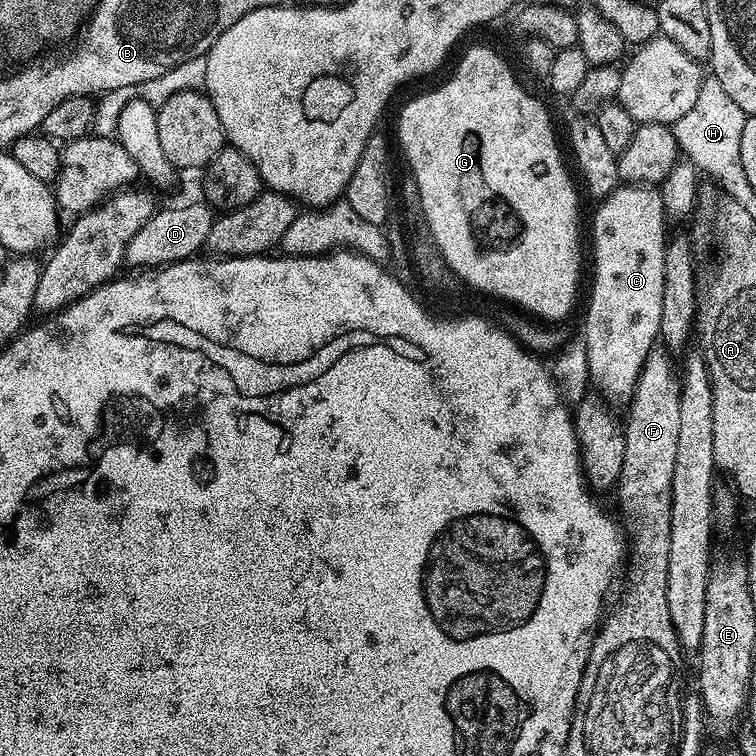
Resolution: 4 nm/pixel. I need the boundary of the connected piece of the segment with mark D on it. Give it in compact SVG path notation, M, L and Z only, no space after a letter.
M207 202L188 204L185 208L164 208L152 215L130 238L130 246L126 246L123 263L132 270L155 270L165 264L176 264L179 260L191 260L197 255L199 248L203 249L208 243L208 235L212 229L214 209Z

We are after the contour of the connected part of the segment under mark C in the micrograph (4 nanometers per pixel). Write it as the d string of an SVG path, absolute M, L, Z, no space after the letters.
M624 184L612 191L609 196L599 201L596 213L592 216L592 297L588 300L588 309L584 312L584 329L582 335L586 342L586 358L590 366L590 381L595 391L609 402L621 400L627 402L632 398L632 391L638 382L638 374L642 374L642 366L646 358L657 347L660 340L660 327L662 326L662 258L664 257L664 245L666 243L666 231L664 232L664 207L659 191L655 187L642 184Z

